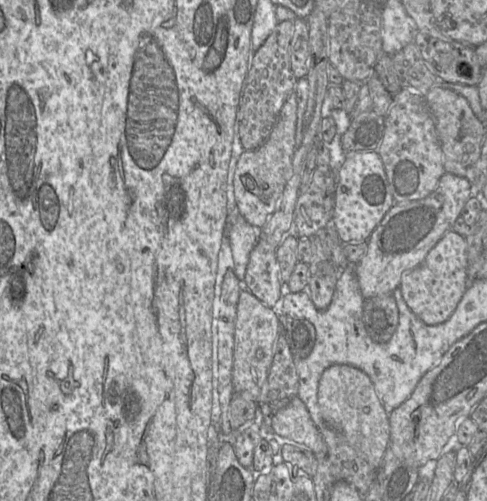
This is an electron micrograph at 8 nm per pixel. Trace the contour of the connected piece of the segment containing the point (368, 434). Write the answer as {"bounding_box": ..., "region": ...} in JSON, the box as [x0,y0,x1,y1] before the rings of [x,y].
{"bounding_box":[318,364,390,469],"region":[[[347,364],[330,366],[323,372],[319,381],[318,405],[325,423],[357,450],[372,468],[379,469],[386,449],[390,444],[389,413],[385,411],[368,375],[362,370]]]}

